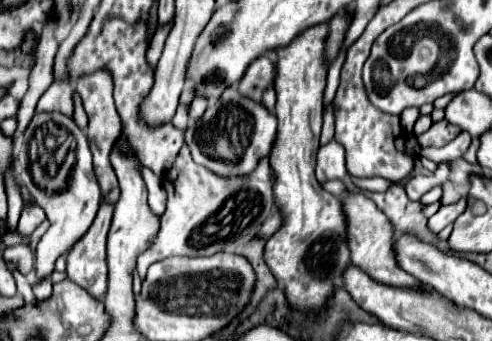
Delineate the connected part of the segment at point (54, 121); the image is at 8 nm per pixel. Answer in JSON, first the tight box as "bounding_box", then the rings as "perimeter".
{"bounding_box":[16,113,102,281],"perimeter":[[[36,113],[16,151],[16,173],[50,221],[50,229],[38,241],[34,253],[36,281],[42,281],[52,275],[56,259],[70,253],[76,241],[88,233],[100,207],[102,193],[92,169],[92,153],[86,135],[62,113]]]}

